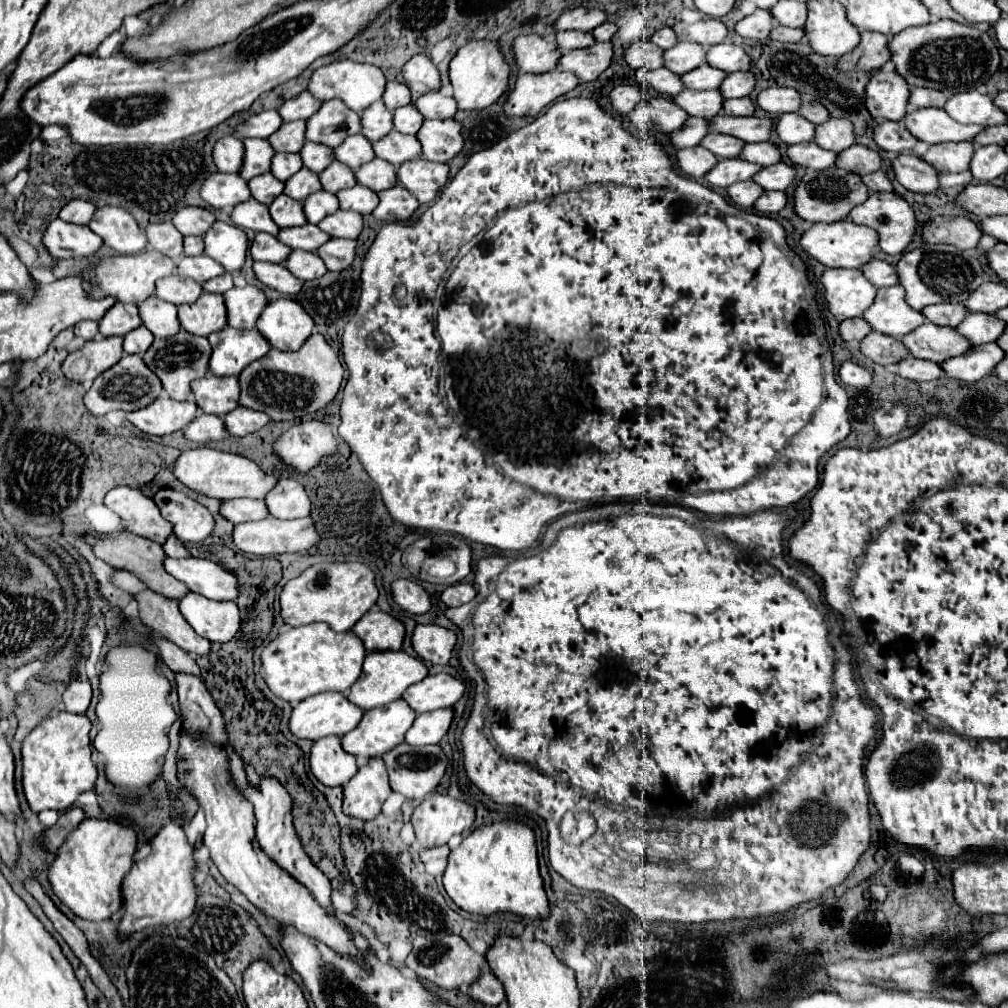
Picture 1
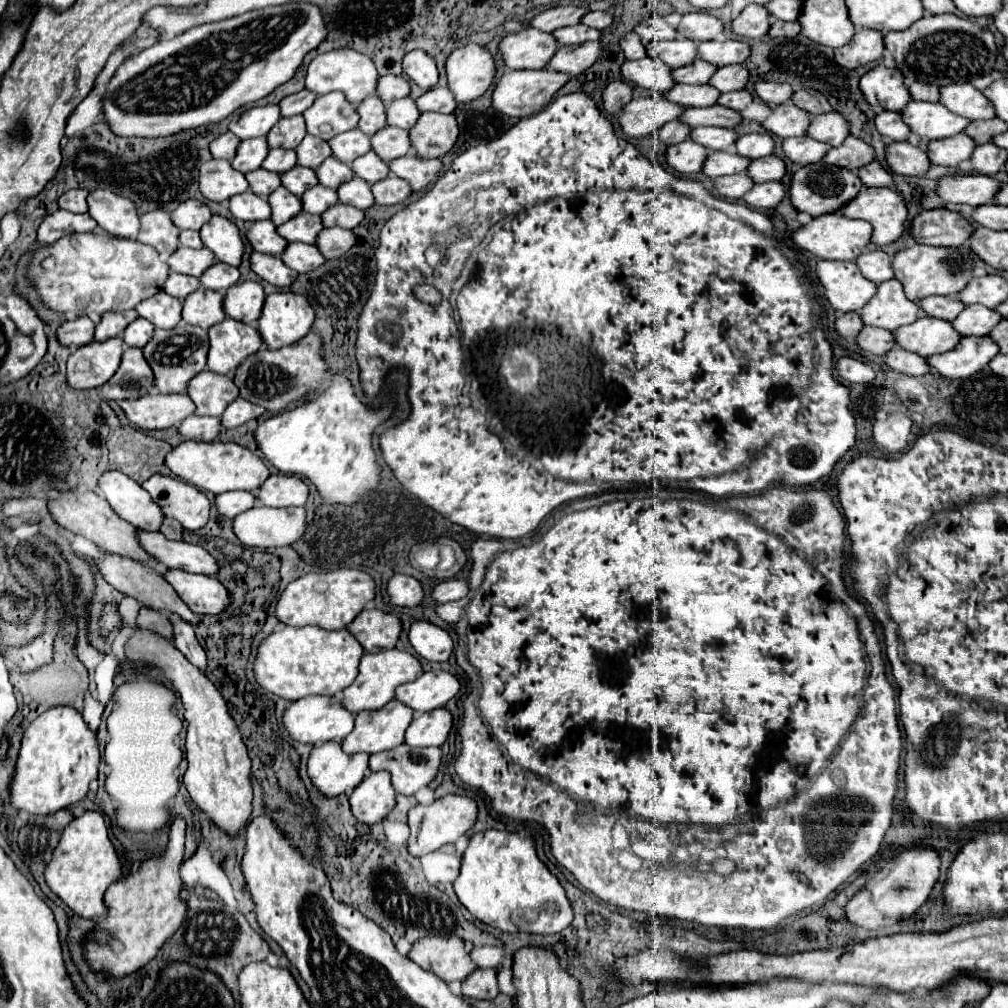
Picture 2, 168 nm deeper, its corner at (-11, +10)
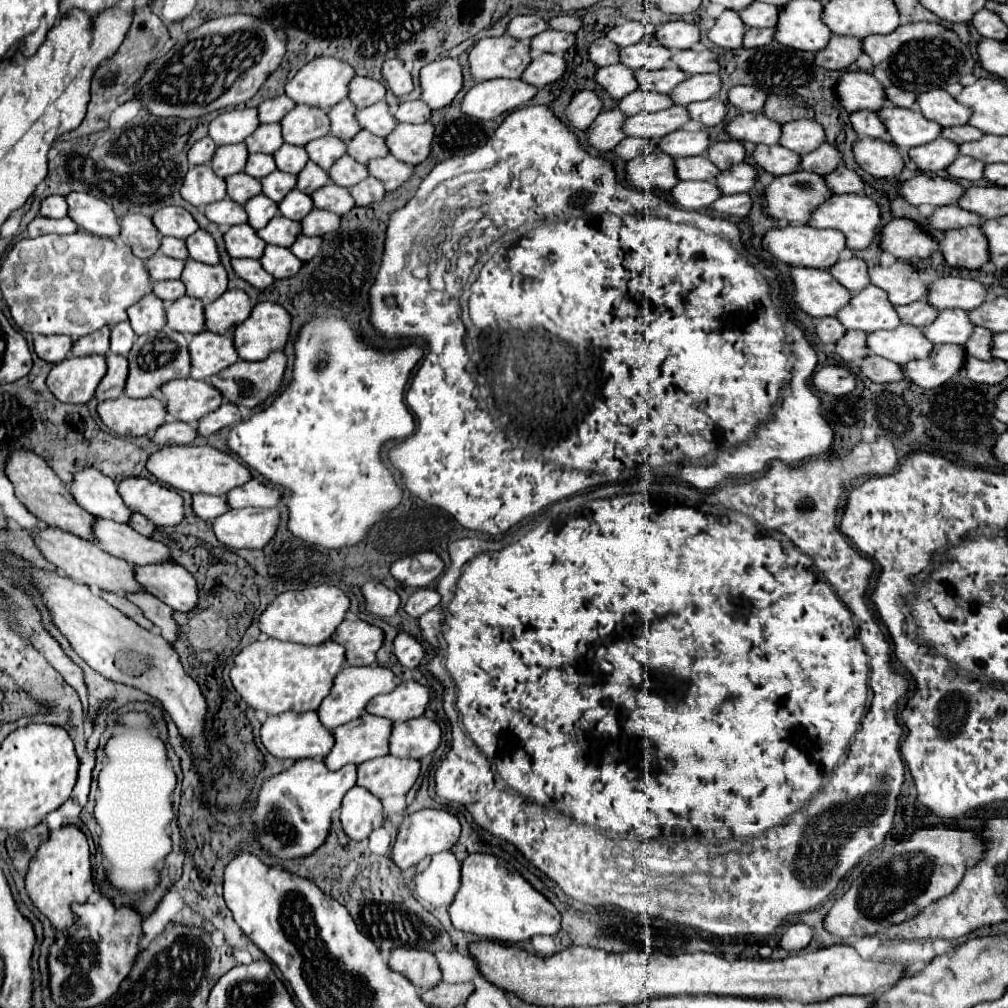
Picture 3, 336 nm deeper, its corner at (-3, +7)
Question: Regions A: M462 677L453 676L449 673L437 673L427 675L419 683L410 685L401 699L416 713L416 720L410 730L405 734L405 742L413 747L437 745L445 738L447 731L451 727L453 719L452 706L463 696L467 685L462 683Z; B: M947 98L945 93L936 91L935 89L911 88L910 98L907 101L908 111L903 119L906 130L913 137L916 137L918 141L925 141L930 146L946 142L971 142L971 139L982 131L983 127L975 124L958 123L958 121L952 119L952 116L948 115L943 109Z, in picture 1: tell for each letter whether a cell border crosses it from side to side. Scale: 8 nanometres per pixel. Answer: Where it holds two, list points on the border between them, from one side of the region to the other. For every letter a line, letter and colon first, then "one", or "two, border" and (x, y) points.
A: two, border (451, 708), (438, 708), (417, 715)
B: two, border (942, 108), (913, 107), (908, 109)

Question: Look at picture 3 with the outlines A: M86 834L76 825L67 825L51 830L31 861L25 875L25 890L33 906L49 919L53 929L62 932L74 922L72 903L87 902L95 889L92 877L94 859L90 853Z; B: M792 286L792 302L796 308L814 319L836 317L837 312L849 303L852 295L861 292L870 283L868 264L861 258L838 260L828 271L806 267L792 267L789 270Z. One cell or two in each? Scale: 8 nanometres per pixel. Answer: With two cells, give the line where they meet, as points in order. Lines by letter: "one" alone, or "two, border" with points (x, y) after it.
A: one
B: two, border (828, 271), (839, 283), (851, 295)

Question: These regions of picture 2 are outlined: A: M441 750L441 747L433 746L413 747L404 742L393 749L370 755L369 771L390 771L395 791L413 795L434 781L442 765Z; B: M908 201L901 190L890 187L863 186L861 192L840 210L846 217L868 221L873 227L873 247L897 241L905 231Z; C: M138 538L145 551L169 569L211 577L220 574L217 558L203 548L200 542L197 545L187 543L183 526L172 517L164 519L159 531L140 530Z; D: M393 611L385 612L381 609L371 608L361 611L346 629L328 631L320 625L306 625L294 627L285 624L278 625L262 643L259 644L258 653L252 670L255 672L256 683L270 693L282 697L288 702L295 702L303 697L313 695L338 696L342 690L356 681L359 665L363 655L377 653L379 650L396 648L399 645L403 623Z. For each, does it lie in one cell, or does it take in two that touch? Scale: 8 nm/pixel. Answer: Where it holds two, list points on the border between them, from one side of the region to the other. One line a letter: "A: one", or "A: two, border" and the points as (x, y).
A: one
B: one
C: two, border (159, 531), (173, 540), (185, 539)
D: two, border (347, 628), (356, 640), (365, 652)

